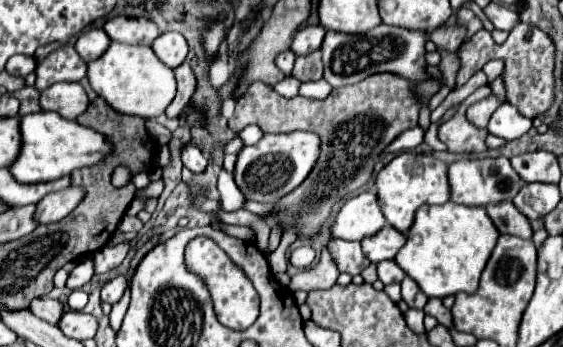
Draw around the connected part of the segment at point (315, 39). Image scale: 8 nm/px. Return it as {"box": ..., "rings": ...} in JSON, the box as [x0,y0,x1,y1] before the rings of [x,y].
{"box":[291,26,325,56],"rings":[[[303,26],[291,44],[291,50],[295,56],[307,56],[315,50],[319,50],[321,42],[325,36],[325,28],[323,26]]]}

